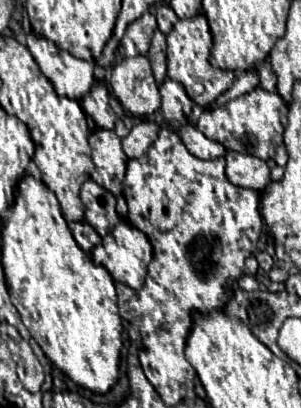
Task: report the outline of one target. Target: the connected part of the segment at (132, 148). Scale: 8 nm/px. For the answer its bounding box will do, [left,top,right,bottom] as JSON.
[123,122,159,158]

